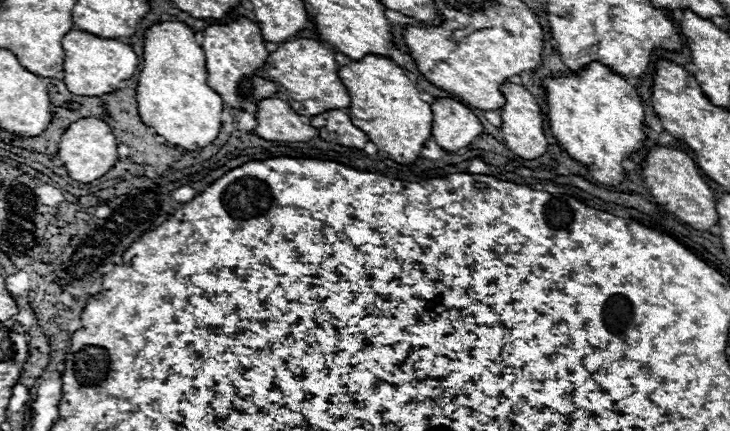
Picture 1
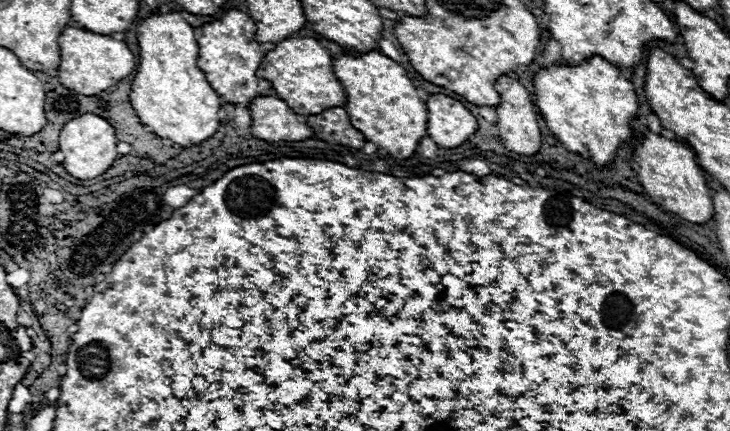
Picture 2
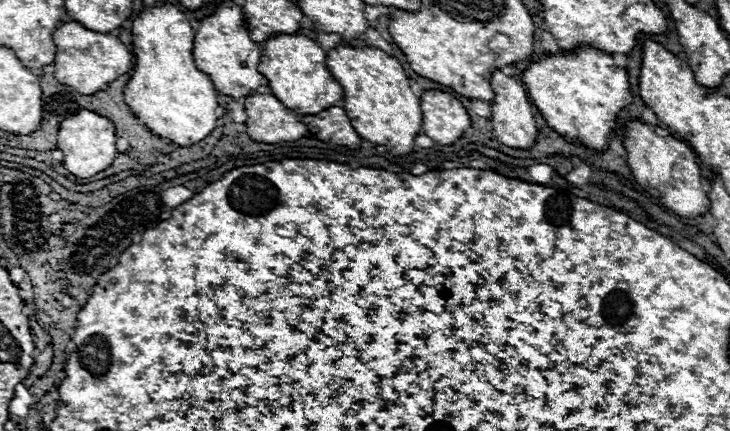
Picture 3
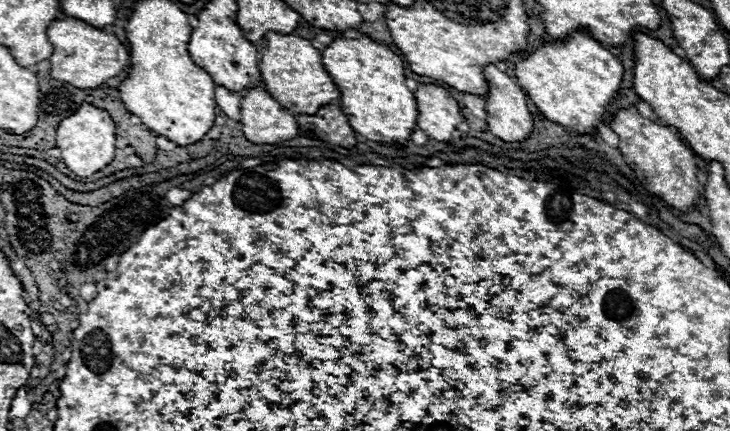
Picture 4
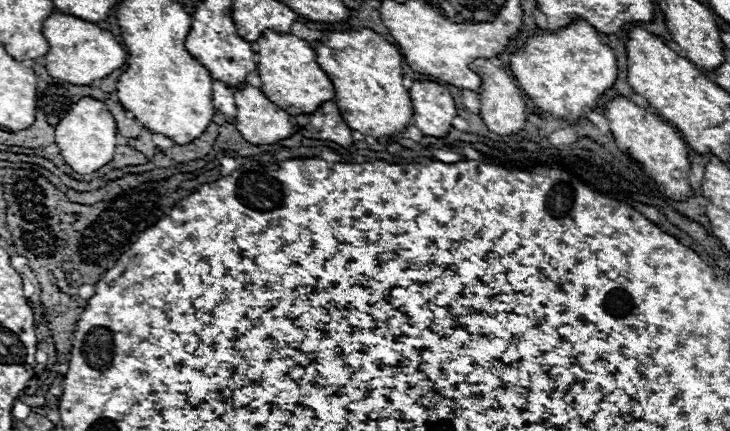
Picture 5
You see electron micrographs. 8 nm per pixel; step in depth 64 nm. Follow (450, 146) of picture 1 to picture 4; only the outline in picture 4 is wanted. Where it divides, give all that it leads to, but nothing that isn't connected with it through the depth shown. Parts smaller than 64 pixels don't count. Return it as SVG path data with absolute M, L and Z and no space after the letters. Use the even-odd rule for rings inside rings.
M420 84L414 92L418 104L418 128L432 140L448 142L458 124L464 122L462 110L452 94L434 84Z

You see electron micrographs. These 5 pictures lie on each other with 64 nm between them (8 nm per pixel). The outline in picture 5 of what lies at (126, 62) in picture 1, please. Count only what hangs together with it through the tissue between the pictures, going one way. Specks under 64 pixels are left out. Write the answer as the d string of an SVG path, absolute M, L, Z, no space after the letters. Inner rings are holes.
M52 14L44 26L42 34L46 36L50 44L50 52L46 54L46 70L50 76L60 78L64 82L76 84L76 86L90 86L94 80L106 78L114 70L122 68L126 64L128 52L122 48L122 44L106 30L98 28L96 24L84 22L74 16L66 14Z

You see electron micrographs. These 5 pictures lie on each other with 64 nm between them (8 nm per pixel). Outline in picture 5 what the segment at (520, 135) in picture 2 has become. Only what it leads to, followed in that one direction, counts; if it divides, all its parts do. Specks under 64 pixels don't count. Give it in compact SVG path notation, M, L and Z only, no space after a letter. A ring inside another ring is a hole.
M478 58L472 64L474 72L482 78L482 88L480 88L480 102L482 102L482 120L488 126L490 132L500 134L500 136L512 136L524 130L528 118L526 118L526 104L524 104L524 94L522 90L514 84L514 80L498 66L494 66L490 60Z

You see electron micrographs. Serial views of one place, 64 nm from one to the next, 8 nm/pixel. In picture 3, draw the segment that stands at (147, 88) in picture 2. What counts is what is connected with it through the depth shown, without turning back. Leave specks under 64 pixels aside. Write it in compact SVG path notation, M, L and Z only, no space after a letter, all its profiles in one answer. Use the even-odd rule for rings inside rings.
M172 4L166 6L154 6L140 12L140 16L132 24L132 40L134 40L134 74L124 90L124 100L130 106L130 110L148 126L150 132L158 134L160 138L168 138L176 142L178 146L190 146L200 140L204 140L214 128L216 128L216 108L218 104L218 92L210 80L208 74L196 68L192 58L194 48L194 28L186 20L186 16Z

